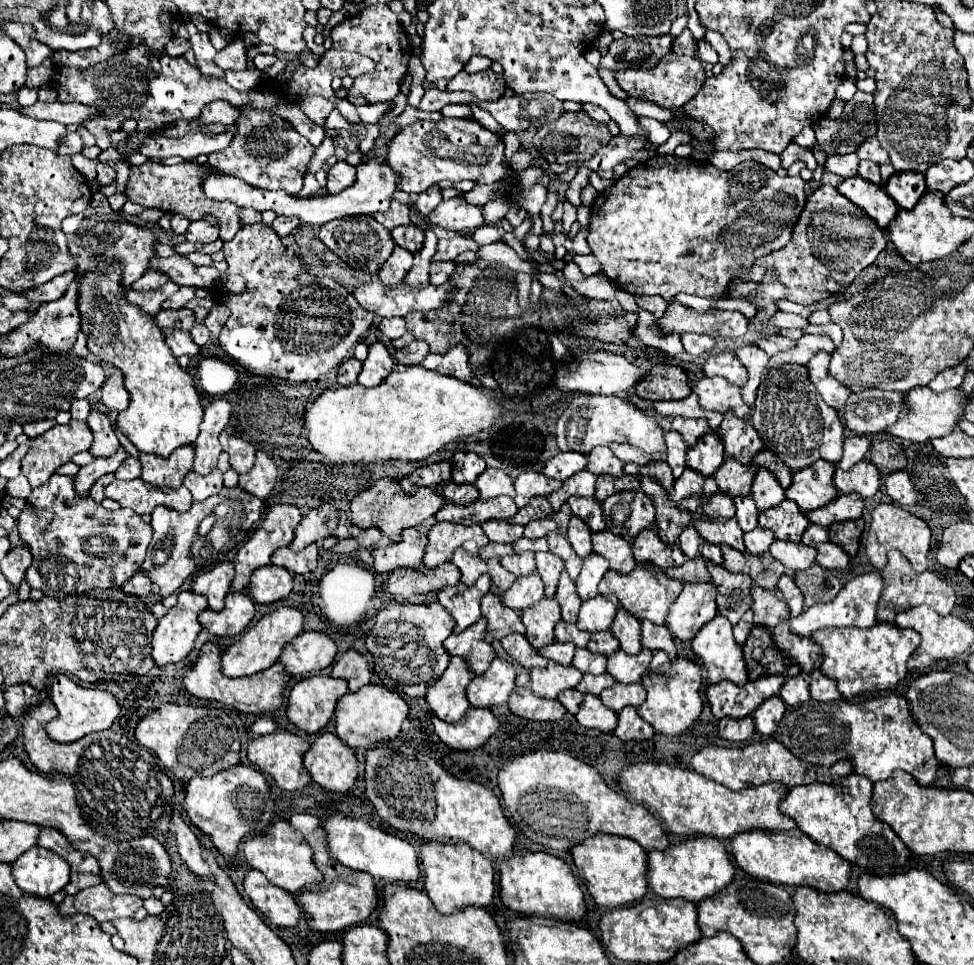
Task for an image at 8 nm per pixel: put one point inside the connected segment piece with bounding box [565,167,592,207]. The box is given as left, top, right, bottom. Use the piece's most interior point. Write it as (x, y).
(581, 180)

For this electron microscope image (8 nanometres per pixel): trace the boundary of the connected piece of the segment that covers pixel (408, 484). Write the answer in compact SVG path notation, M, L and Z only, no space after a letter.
M436 462L436 464L430 464L430 466L416 468L410 476L402 478L400 484L402 484L404 492L414 494L416 488L420 488L420 486L434 486L434 484L448 482L448 480L452 480L450 462Z

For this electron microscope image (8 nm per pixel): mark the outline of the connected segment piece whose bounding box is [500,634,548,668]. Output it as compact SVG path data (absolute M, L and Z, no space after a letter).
M508 634L504 640L500 640L504 650L522 666L526 668L544 668L548 664L548 660L544 656L540 656L526 640L524 634Z

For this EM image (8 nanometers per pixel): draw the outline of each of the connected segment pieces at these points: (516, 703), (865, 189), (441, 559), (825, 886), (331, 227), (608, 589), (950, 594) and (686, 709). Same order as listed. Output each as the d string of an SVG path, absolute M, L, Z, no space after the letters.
M522 672L516 676L516 688L508 700L508 706L520 718L554 722L566 714L566 708L558 700L540 698L530 686L530 674Z
M856 176L856 178L846 178L838 186L838 190L856 206L864 208L864 212L872 216L882 228L886 228L888 220L896 216L896 202L890 200L890 196L882 190L880 184Z
M436 522L428 532L428 546L424 552L424 566L436 568L452 558L452 552L466 542L476 544L476 548L488 544L488 536L480 526L464 526L452 522Z
M798 828L788 832L776 830L746 830L730 840L732 856L736 864L750 876L774 884L786 886L812 886L824 892L840 892L848 886L850 864L832 852L830 848L822 848L818 842L808 838Z
M346 216L346 218L340 218L340 220L328 222L328 224L320 226L318 238L334 254L338 254L348 266L370 270L370 272L380 270L382 264L386 262L386 258L392 254L392 250L396 246L390 232L382 224L378 224L372 216Z
M638 564L638 570L632 570L630 574L620 574L616 570L608 570L606 576L602 578L602 582L598 584L598 592L600 594L616 594L620 600L620 606L626 608L628 612L632 612L634 616L648 618L654 624L664 624L666 614L670 604L676 600L676 596L682 592L684 582L668 578L666 572L658 566L652 564Z
M900 550L888 552L888 564L886 564L886 568L880 570L880 574L884 578L884 592L880 596L880 608L878 608L876 618L882 622L894 622L894 618L900 612L908 610L910 606L920 606L920 604L932 606L938 614L950 614L954 608L954 602L956 602L954 588L950 584L946 584L944 580L940 580L930 570L918 574Z
M656 650L648 666L648 672L644 672L642 676L642 684L648 696L646 696L646 702L638 706L638 714L654 728L654 732L660 732L666 736L676 736L684 732L702 712L700 682L702 682L702 670L694 660L684 656L668 658L666 652Z

